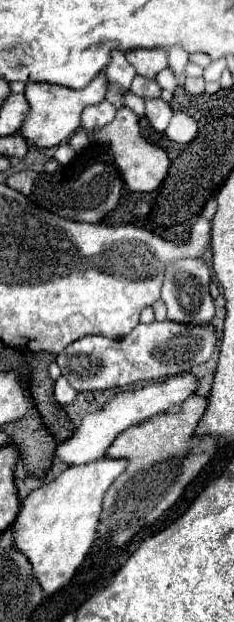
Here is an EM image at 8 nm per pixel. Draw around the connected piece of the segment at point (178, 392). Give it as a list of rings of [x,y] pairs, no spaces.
[[[179,373],[177,377],[169,377],[163,383],[151,383],[145,385],[143,389],[137,391],[125,391],[125,393],[117,393],[113,399],[107,401],[107,405],[91,415],[85,415],[81,421],[81,427],[75,431],[75,435],[61,443],[57,447],[57,457],[61,457],[67,465],[85,465],[97,459],[105,457],[105,451],[109,449],[109,445],[113,443],[113,439],[123,433],[125,429],[151,419],[157,413],[167,411],[173,405],[183,403],[189,395],[193,395],[199,387],[199,377],[193,373]]]

